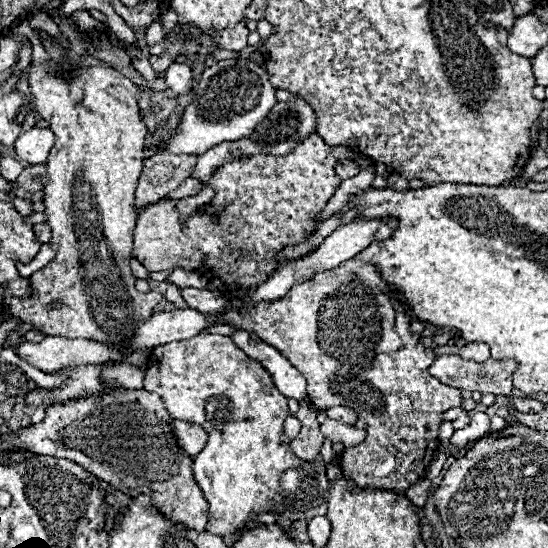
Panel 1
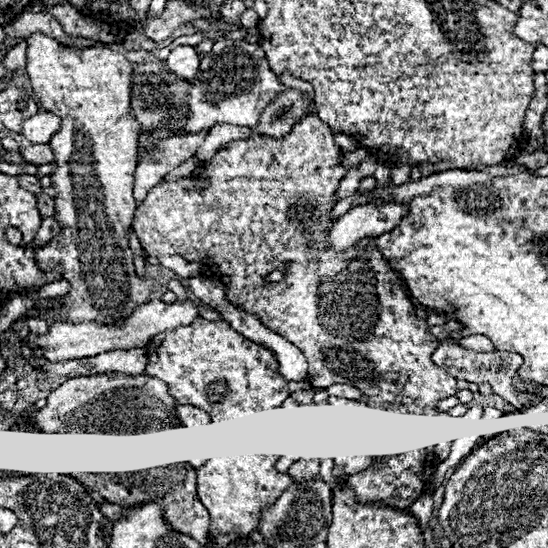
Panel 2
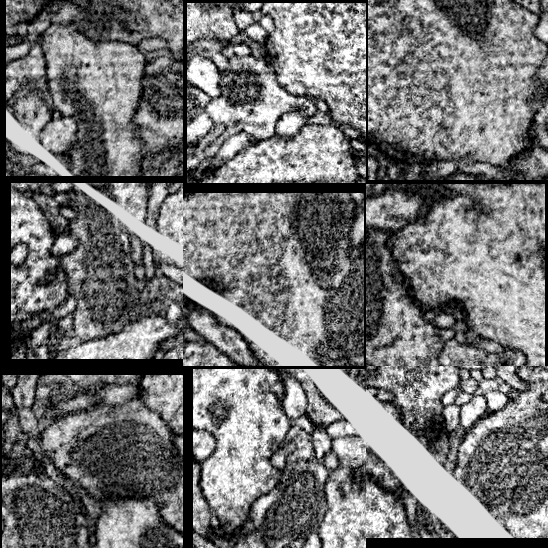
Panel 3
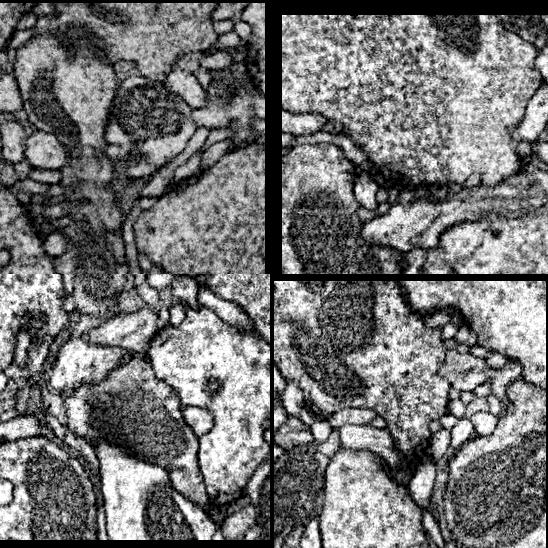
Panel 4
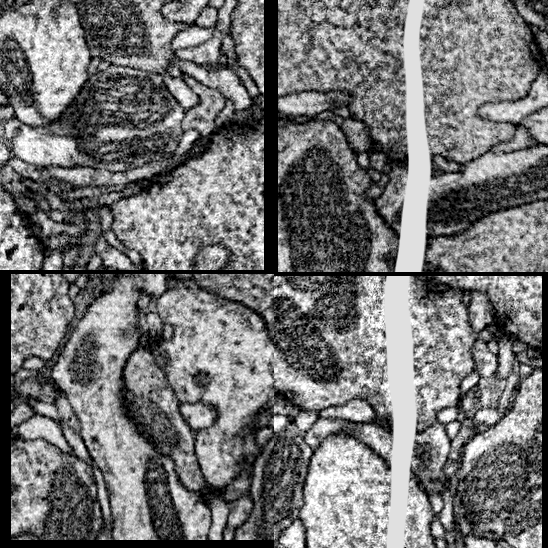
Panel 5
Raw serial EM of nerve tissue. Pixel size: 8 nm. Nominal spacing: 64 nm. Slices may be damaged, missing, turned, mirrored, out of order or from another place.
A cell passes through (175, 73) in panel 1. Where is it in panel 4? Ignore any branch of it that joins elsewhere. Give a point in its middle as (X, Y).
(186, 85)

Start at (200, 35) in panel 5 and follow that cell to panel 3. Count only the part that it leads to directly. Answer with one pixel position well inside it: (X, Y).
(254, 32)

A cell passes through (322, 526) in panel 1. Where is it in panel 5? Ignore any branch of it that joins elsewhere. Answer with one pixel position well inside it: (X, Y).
(294, 539)

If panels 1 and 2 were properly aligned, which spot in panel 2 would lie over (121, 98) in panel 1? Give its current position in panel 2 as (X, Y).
(121, 80)

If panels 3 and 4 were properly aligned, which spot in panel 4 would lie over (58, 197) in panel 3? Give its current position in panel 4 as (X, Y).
(40, 205)

